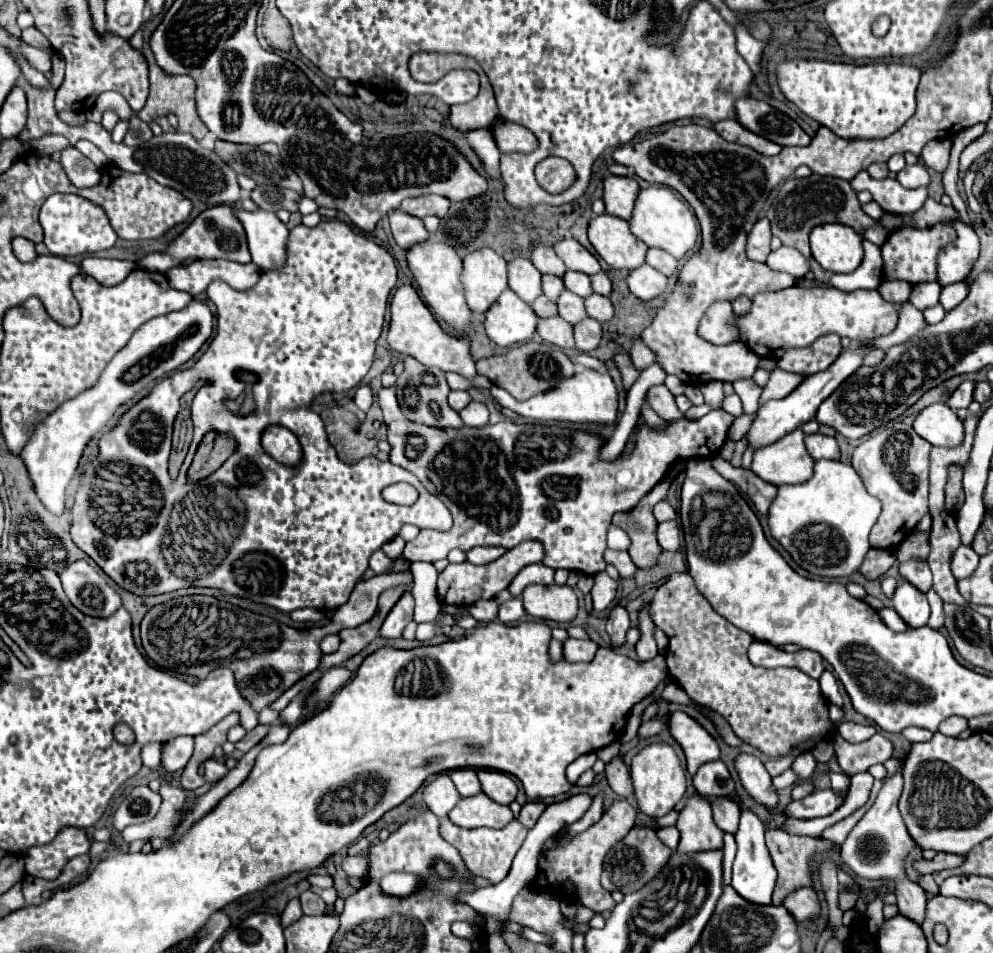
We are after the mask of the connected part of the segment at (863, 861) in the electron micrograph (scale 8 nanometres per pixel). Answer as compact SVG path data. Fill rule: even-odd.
M899 768L899 772L883 784L873 806L867 810L867 814L857 822L857 826L851 830L847 840L841 844L841 862L861 878L893 880L897 884L895 896L897 896L899 912L903 912L907 918L913 918L917 924L921 924L925 918L927 896L925 896L925 890L921 886L917 886L915 882L911 882L905 872L905 860L907 860L909 852L919 846L907 832L905 822L897 810L897 800L899 800L901 788L903 788L903 778L901 778L901 768Z

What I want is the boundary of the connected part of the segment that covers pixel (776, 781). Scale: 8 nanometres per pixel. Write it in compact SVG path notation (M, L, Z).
M787 770L787 772L783 772L783 774L779 774L779 776L773 778L773 786L775 786L775 790L781 790L781 788L787 788L787 786L793 786L795 782L797 782L797 776L791 774L791 770Z

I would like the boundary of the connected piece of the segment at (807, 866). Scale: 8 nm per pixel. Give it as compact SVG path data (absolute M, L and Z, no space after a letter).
M767 830L765 840L769 846L769 854L773 858L773 864L779 872L775 892L773 892L773 904L781 904L785 900L785 896L789 896L791 892L799 890L803 886L813 886L813 860L823 854L831 854L837 848L837 844L831 840L811 838L811 836L791 836L783 830Z

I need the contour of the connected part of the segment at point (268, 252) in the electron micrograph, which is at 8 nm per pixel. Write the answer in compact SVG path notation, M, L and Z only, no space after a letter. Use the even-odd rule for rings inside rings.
M237 212L239 220L243 220L243 228L247 232L249 250L253 262L261 270L277 270L287 260L287 226L273 212Z

